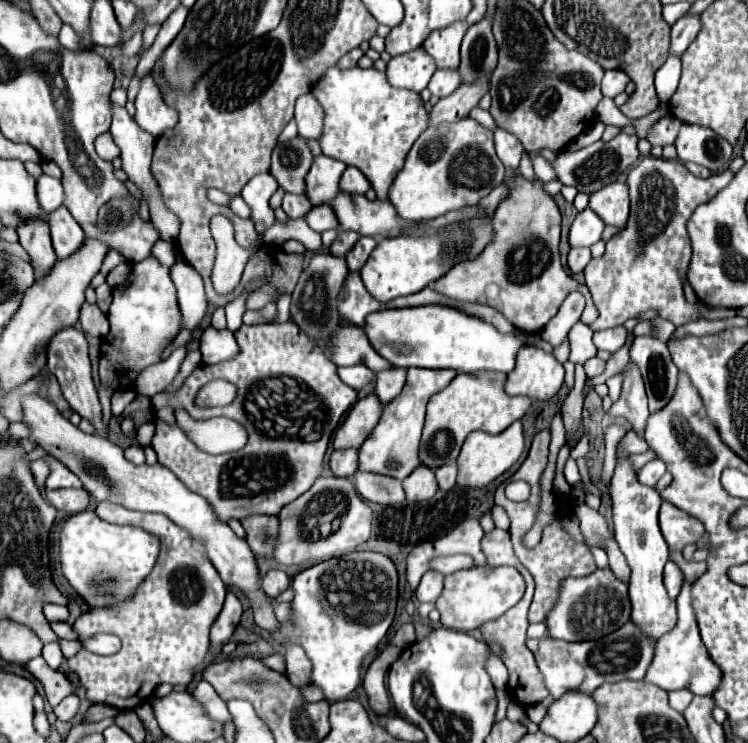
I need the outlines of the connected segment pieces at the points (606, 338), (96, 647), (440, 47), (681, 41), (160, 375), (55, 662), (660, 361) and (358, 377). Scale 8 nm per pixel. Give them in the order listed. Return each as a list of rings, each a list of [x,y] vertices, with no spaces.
[[[615,326],[615,328],[607,328],[607,330],[599,330],[593,334],[593,342],[599,350],[607,350],[607,352],[617,352],[627,338],[627,330],[625,326]]]
[[[93,634],[91,638],[87,638],[87,642],[83,642],[85,650],[89,650],[93,654],[101,654],[101,656],[115,654],[119,650],[119,646],[121,646],[121,642],[113,634]]]
[[[453,22],[443,30],[435,30],[435,34],[427,36],[423,48],[435,58],[437,68],[457,68],[459,66],[459,46],[463,34],[467,32],[467,22]]]
[[[685,14],[681,16],[673,28],[671,28],[671,54],[681,56],[687,46],[695,40],[695,34],[701,28],[701,16],[699,14]]]
[[[179,346],[171,352],[171,356],[167,360],[153,364],[147,370],[143,370],[141,376],[137,378],[135,392],[141,396],[155,396],[155,394],[163,392],[179,374],[179,368],[181,368],[185,354],[187,354],[187,348]]]
[[[57,642],[44,645],[42,656],[47,664],[53,669],[58,669],[64,659],[61,648]]]
[[[637,336],[629,350],[629,356],[641,370],[649,398],[649,410],[661,410],[671,400],[679,374],[677,366],[671,360],[667,344],[651,336]]]
[[[361,364],[359,366],[347,366],[347,368],[339,368],[339,378],[347,386],[351,386],[355,390],[361,390],[363,386],[367,386],[371,382],[373,372],[367,366],[361,366]]]

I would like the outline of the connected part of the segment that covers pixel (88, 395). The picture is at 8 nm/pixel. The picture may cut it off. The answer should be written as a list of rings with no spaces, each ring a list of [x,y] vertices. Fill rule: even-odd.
[[[65,328],[59,334],[55,334],[51,344],[49,344],[49,352],[47,352],[47,368],[59,380],[61,392],[63,392],[65,400],[69,402],[69,406],[75,412],[79,412],[81,418],[87,418],[87,420],[93,422],[97,436],[105,436],[107,438],[107,432],[103,430],[103,422],[101,422],[101,404],[99,404],[97,390],[93,386],[93,380],[91,380],[89,344],[85,340],[85,334],[75,330],[75,328]]]

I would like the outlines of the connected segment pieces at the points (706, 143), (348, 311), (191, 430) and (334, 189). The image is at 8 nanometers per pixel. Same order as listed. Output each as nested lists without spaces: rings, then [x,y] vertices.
[[[683,124],[675,146],[679,160],[695,162],[709,168],[711,172],[723,170],[731,160],[731,144],[705,126]]]
[[[357,272],[347,274],[347,282],[339,292],[339,314],[345,322],[363,326],[367,314],[379,310],[381,304],[365,290],[361,276]]]
[[[183,409],[175,411],[176,423],[196,446],[214,455],[241,450],[247,444],[247,430],[241,424],[217,417],[194,421]]]
[[[317,156],[305,178],[305,194],[313,206],[327,204],[339,192],[339,178],[347,166],[329,156]]]

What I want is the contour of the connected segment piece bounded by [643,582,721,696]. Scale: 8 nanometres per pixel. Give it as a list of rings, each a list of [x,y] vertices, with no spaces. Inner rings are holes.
[[[685,582],[681,594],[677,596],[677,614],[679,614],[679,620],[677,620],[675,628],[671,632],[663,634],[663,638],[659,638],[659,642],[655,642],[655,656],[653,656],[653,662],[643,680],[663,688],[665,692],[689,690],[699,696],[711,696],[719,688],[721,670],[715,666],[715,662],[711,662],[707,648],[701,642],[697,620],[695,620],[693,608],[691,608],[691,582]]]

